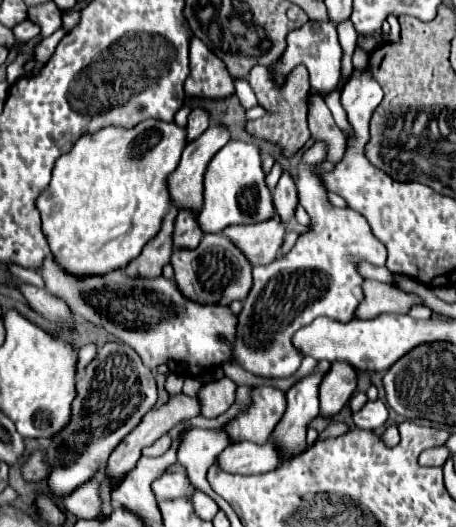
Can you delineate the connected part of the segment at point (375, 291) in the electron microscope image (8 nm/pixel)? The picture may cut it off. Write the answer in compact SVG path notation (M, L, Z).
M365 279L363 291L365 291L365 301L357 309L357 317L361 319L373 319L379 313L407 315L413 305L423 305L423 301L417 295L407 293L397 285L383 285L379 281Z

